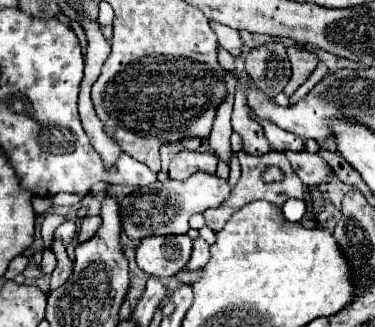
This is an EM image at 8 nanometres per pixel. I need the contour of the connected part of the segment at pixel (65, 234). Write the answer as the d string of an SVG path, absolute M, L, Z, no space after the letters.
M67 220L65 224L61 224L57 230L55 230L55 238L59 238L65 246L75 238L75 232L77 232L77 226L73 220Z

